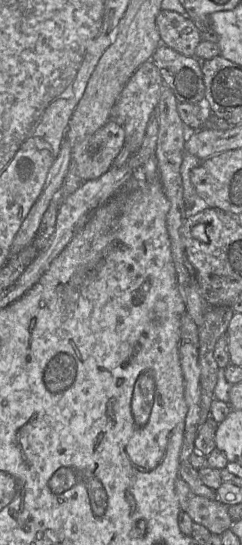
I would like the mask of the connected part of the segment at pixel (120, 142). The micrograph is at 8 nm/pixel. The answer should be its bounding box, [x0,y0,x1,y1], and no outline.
[72,119,124,181]

